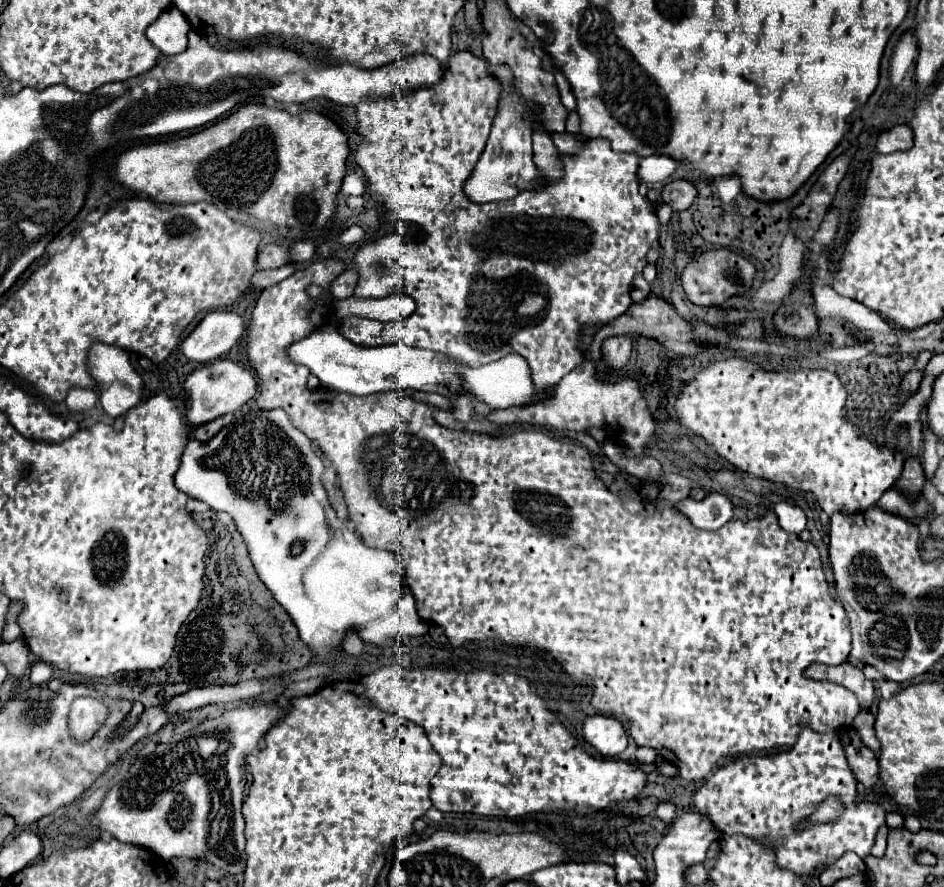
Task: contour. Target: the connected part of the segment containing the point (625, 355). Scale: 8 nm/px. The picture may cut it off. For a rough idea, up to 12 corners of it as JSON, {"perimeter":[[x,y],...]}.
{"perimeter":[[630,336],[602,342],[610,368],[622,368],[632,352]]}

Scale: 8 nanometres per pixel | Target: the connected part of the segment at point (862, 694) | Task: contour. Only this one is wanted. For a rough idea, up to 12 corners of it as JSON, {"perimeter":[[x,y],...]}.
{"perimeter":[[850,660],[840,666],[812,664],[806,678],[838,682],[852,690],[862,708],[874,700],[872,680]]}

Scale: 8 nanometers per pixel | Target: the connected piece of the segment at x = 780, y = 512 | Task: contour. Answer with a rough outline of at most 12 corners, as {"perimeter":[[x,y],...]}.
{"perimeter":[[786,502],[774,506],[782,530],[800,534],[806,528],[802,508]]}

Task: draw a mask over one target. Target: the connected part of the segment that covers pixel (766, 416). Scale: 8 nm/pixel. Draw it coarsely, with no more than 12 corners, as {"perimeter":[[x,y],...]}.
{"perimeter":[[728,358],[676,414],[738,470],[874,506],[904,458],[828,370]]}

